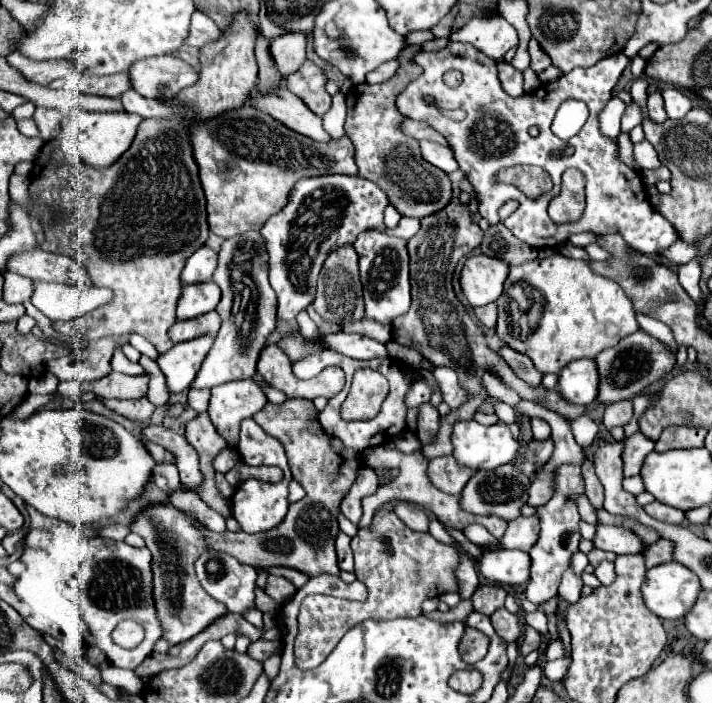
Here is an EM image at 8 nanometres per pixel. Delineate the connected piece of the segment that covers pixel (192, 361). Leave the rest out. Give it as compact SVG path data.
M201 336L189 342L181 342L181 344L175 344L169 352L165 352L157 360L161 372L167 378L169 392L183 392L191 386L213 342L215 342L215 336Z

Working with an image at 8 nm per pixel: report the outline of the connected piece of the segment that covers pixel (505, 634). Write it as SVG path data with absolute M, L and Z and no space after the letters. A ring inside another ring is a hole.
M499 608L491 614L491 622L497 630L497 634L501 634L501 638L505 638L507 642L513 642L519 638L521 628L519 628L519 620L517 616L509 614L505 608Z

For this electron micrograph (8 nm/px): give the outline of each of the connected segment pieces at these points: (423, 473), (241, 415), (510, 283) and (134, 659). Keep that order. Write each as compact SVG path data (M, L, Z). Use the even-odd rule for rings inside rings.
M377 446L377 448L367 448L363 452L363 460L365 464L372 468L384 468L384 469L399 469L399 476L391 482L391 484L381 484L379 490L373 494L373 496L367 496L363 498L363 516L359 520L359 528L365 528L371 524L371 518L375 514L377 508L389 504L389 502L395 502L395 500L405 500L405 502L413 502L413 504L419 504L421 508L433 512L437 516L437 520L445 526L451 526L455 530L465 530L467 526L471 524L481 524L485 526L495 538L501 538L505 534L505 526L507 522L503 518L497 518L497 516L477 516L477 514L471 514L467 510L463 510L459 506L459 500L461 500L461 494L445 494L441 490L437 490L431 482L429 482L429 476L427 476L427 466L429 466L429 460L421 454L421 450L415 450L413 454L403 454L399 450L387 450L383 446Z
M251 378L241 382L225 382L211 390L207 414L211 416L217 432L227 442L237 444L241 420L251 418L265 404L265 394Z
M559 250L549 258L537 258L533 262L525 262L521 266L513 266L509 278L505 280L505 288L501 298L497 300L499 320L497 334L503 342L507 342L513 350L527 354L539 372L561 372L569 362L577 358L595 358L601 350L615 346L621 338L633 334L639 324L635 320L635 310L625 292L613 280L595 274L587 262L573 260L563 256Z
M91 538L89 556L81 564L77 578L81 584L81 598L87 600L81 602L81 616L87 622L91 636L95 638L95 646L105 652L113 666L135 670L139 662L143 662L151 654L155 642L163 636L161 624L157 620L157 610L153 606L151 552L147 548L133 548L125 542L115 542L109 538ZM121 620L135 620L145 630L143 642L133 650L119 648L111 640L111 632Z

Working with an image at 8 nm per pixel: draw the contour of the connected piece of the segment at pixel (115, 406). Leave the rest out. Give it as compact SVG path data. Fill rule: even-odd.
M139 398L139 400L101 400L107 408L115 410L117 414L123 414L125 418L131 418L131 420L147 420L155 406L147 400L147 398Z

